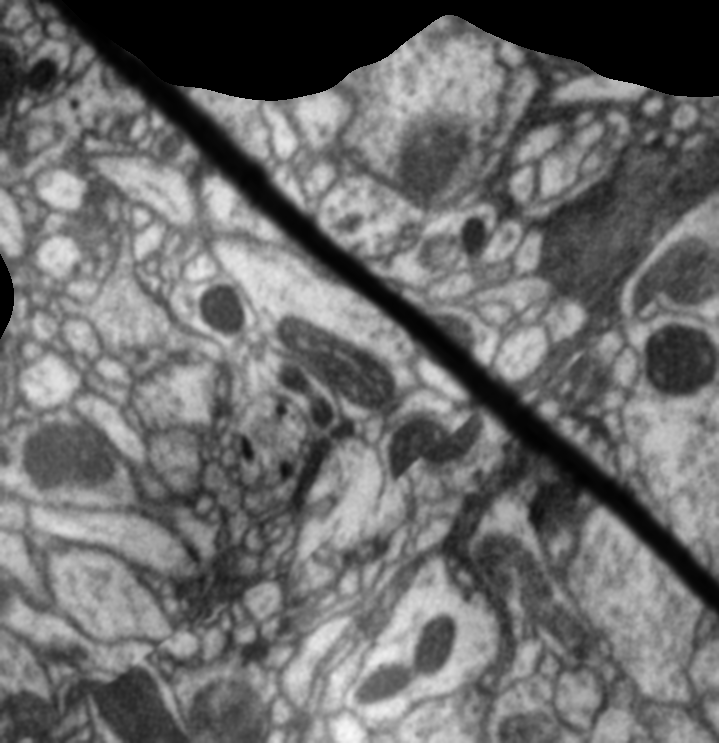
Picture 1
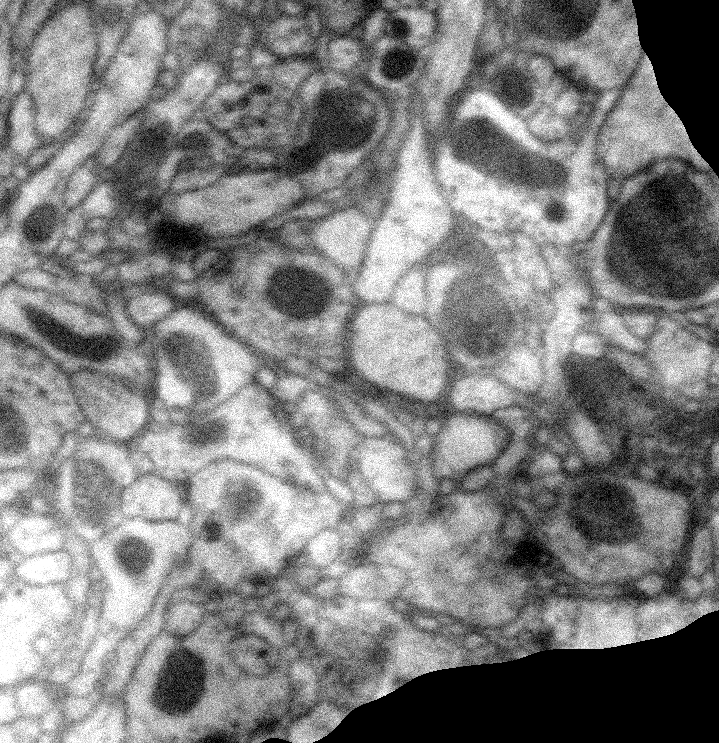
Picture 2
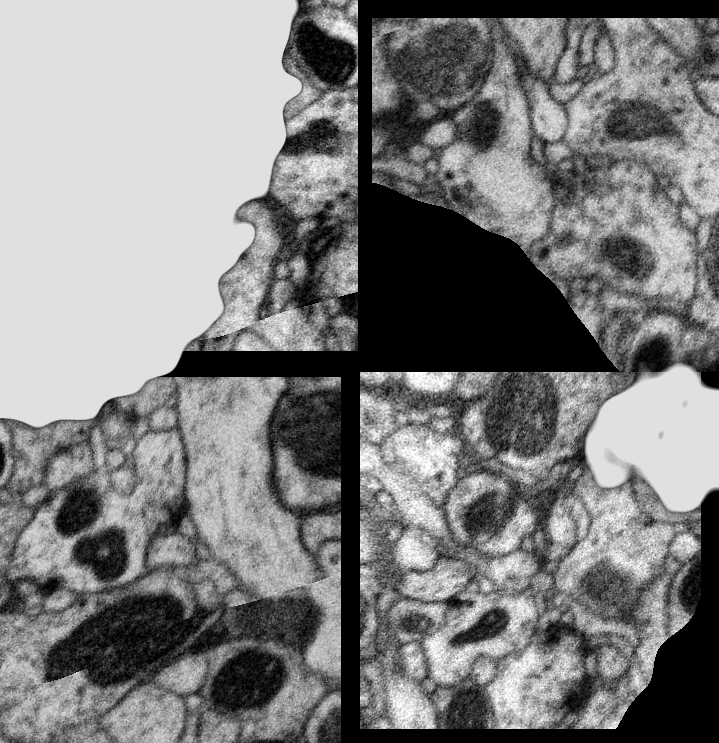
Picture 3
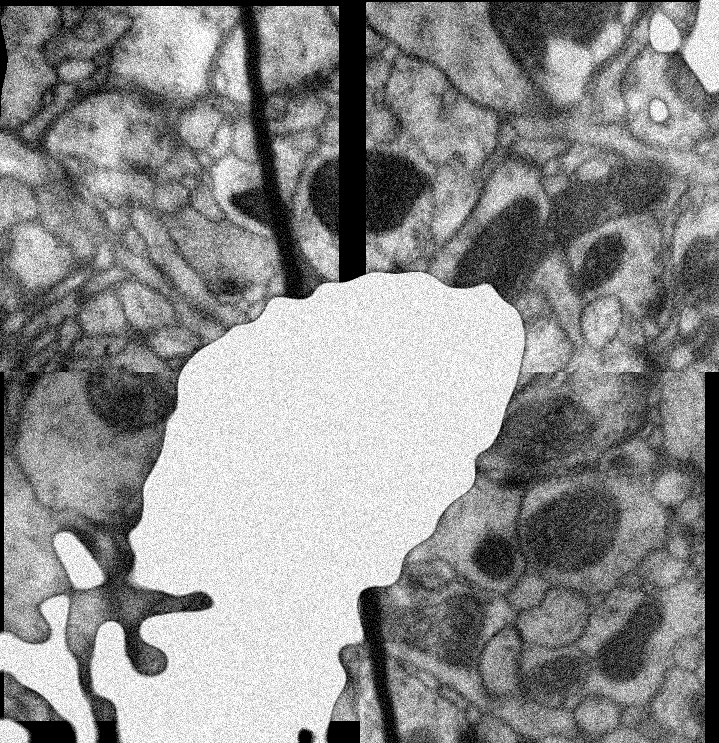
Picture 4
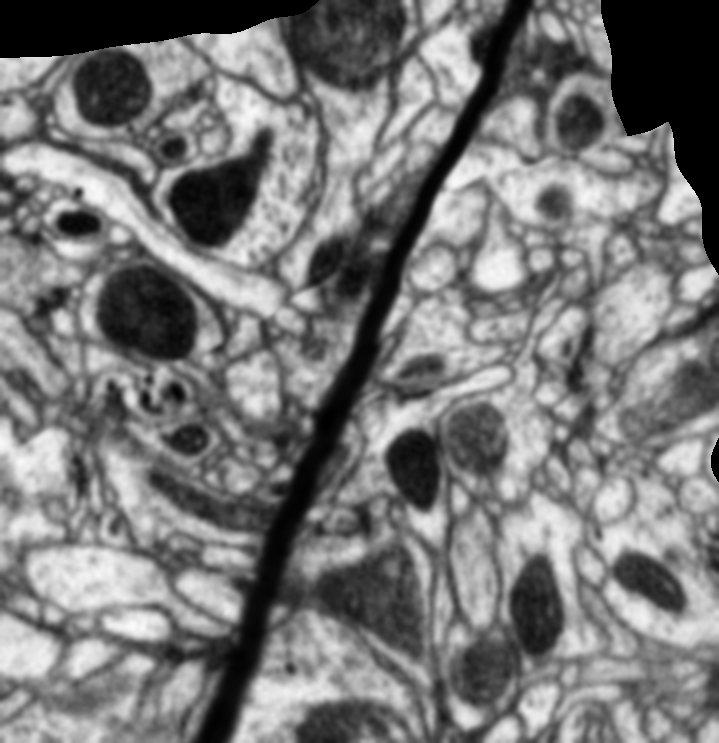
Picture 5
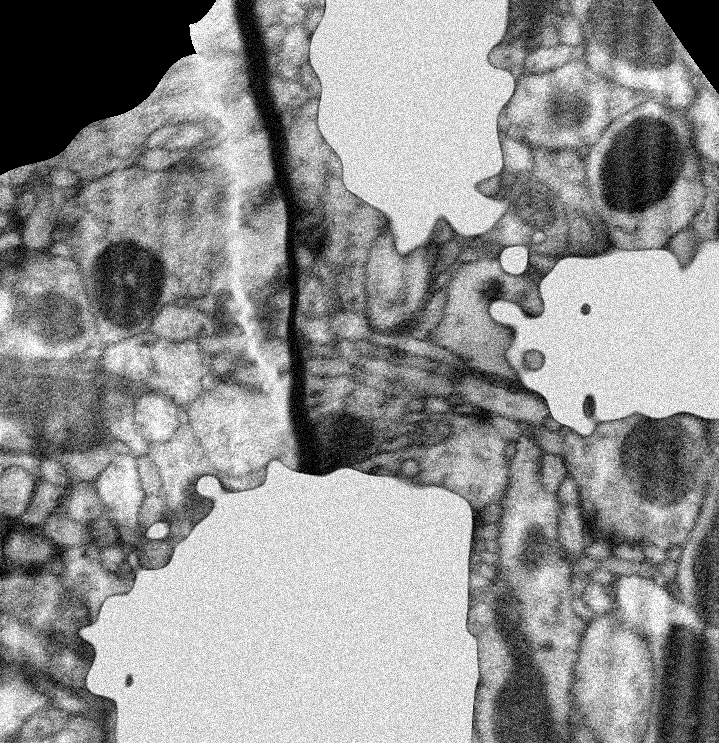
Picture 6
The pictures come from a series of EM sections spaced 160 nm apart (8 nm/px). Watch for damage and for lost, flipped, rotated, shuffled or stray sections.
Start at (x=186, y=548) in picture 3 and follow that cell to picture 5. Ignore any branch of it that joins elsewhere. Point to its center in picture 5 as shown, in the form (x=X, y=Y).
(x=414, y=87)

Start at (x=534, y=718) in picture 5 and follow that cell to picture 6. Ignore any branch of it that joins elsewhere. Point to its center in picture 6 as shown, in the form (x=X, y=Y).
(x=540, y=59)

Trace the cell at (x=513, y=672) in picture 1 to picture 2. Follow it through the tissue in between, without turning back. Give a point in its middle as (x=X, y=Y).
(x=253, y=428)

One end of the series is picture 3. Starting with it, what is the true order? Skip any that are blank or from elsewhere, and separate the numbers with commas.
3, 4, 5, 2, 1, 6

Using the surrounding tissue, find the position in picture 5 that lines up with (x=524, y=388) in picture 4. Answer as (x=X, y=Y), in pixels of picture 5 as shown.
(x=392, y=337)

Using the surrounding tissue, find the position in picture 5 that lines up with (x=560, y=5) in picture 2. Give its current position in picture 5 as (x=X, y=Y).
(x=110, y=91)

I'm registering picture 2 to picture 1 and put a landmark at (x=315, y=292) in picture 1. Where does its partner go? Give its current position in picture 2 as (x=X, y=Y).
(x=436, y=148)

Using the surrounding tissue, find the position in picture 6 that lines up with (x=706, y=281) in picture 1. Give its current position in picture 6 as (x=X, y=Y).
(x=56, y=309)

